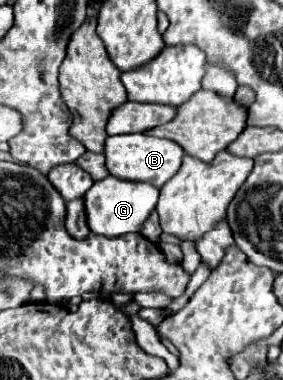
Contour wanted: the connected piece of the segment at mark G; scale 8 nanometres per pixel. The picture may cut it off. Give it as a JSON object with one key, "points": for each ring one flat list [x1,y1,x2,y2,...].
{"points":[[106,176,104,180,96,182,84,196,88,228,94,234,108,238,116,238,128,232,140,232,144,220,150,216,150,212,158,202,158,194,160,190,148,182,126,182,114,176]]}

